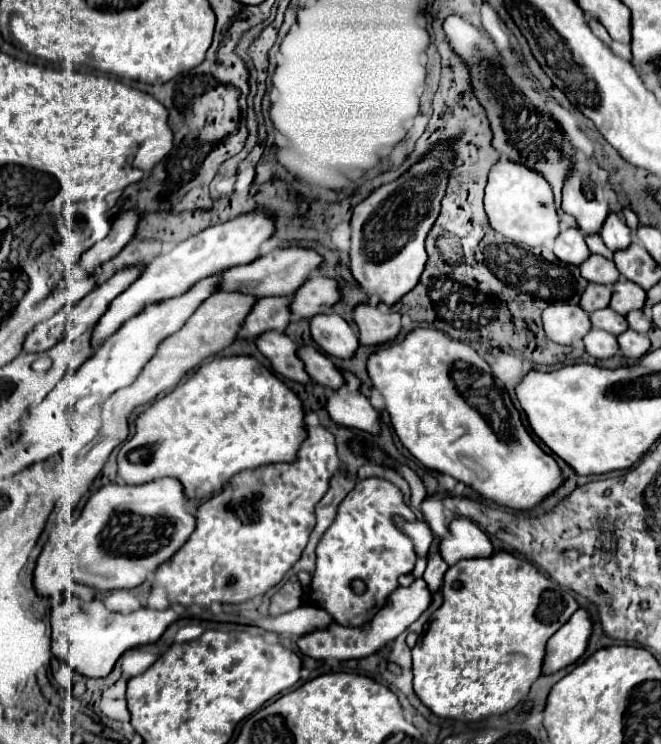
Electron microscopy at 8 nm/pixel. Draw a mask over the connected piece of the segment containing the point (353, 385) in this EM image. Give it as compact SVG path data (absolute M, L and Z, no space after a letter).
M342 372L344 384L326 400L326 410L330 418L346 428L356 428L366 434L378 436L380 434L380 414L372 408L370 400L360 392L360 380L350 374Z

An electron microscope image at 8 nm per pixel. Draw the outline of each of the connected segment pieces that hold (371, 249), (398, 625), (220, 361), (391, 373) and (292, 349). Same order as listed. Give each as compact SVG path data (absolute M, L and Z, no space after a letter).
M440 140L416 164L412 164L394 182L382 184L364 198L352 214L350 270L358 284L380 296L386 306L398 302L416 284L428 260L424 242L432 230L448 180L454 172L456 152L448 140Z
M422 578L414 580L408 588L398 588L398 592L392 592L386 606L364 626L358 628L348 628L340 626L338 622L332 622L324 630L314 630L298 638L298 648L302 654L312 656L312 658L338 658L338 660L350 660L350 658L360 658L368 654L376 654L382 650L386 644L392 644L418 616L428 608L430 604L430 590Z
M224 356L224 358L214 358L212 362L202 364L184 384L178 384L172 392L168 392L166 396L158 398L150 408L146 408L138 418L136 418L136 434L126 440L120 446L118 452L118 470L120 470L120 478L126 484L146 484L158 478L178 478L184 484L184 492L190 500L202 500L204 494L210 496L214 492L218 492L220 488L224 488L228 484L228 480L242 472L242 470L254 470L260 466L268 466L268 464L286 464L286 462L296 462L298 460L298 448L300 444L306 440L306 424L304 424L304 404L298 398L296 392L292 392L276 374L272 374L264 364L260 364L256 358L252 356Z
M414 328L402 342L372 352L368 374L386 400L386 412L400 442L426 468L446 472L502 506L516 510L536 506L562 484L556 460L534 442L514 406L506 404L506 418L494 422L458 394L450 376L458 360L490 372L484 358L468 342L454 340L436 328Z
M274 330L262 332L260 336L254 338L254 344L270 360L274 372L300 384L310 382L310 376L306 374L302 360L298 360L296 356L298 346L284 332L274 332Z

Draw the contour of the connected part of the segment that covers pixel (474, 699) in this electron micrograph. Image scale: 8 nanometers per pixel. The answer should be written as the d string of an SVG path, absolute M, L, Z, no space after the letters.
M500 550L488 558L462 560L448 568L444 576L444 602L424 625L416 645L414 660L414 692L436 716L472 722L516 708L534 680L542 674L546 642L558 632L578 610L578 602L568 588L554 584L528 560L514 558Z

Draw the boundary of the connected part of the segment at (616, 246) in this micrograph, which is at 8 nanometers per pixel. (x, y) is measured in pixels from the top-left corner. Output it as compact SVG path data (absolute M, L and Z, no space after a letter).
M610 212L610 216L606 218L606 222L602 226L602 240L606 242L606 246L612 252L616 252L616 250L622 250L622 248L630 246L632 232L630 232L626 222L618 214Z

